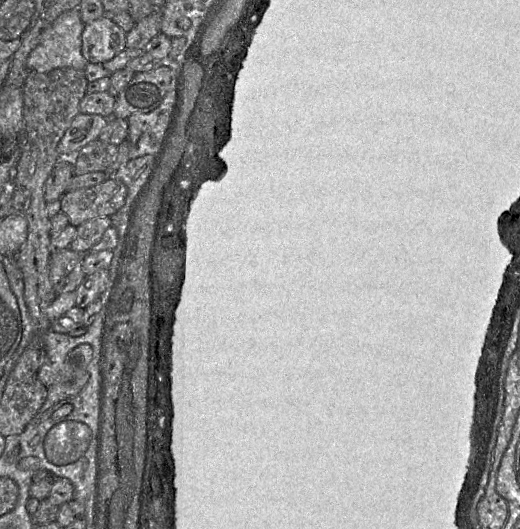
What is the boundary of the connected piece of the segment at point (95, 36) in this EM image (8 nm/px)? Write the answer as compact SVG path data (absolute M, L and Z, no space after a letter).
M109 16L84 25L81 52L88 63L104 63L126 48L126 32Z

